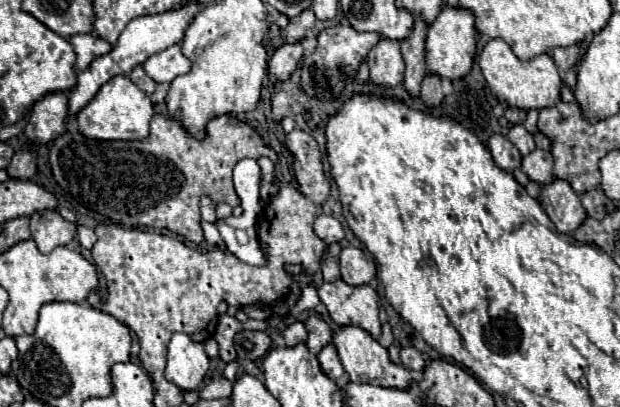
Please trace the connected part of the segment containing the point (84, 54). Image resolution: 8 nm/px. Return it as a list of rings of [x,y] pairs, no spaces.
[[[73,34],[69,36],[69,44],[77,54],[75,60],[77,70],[85,70],[93,58],[107,54],[111,50],[111,44],[97,34]]]

